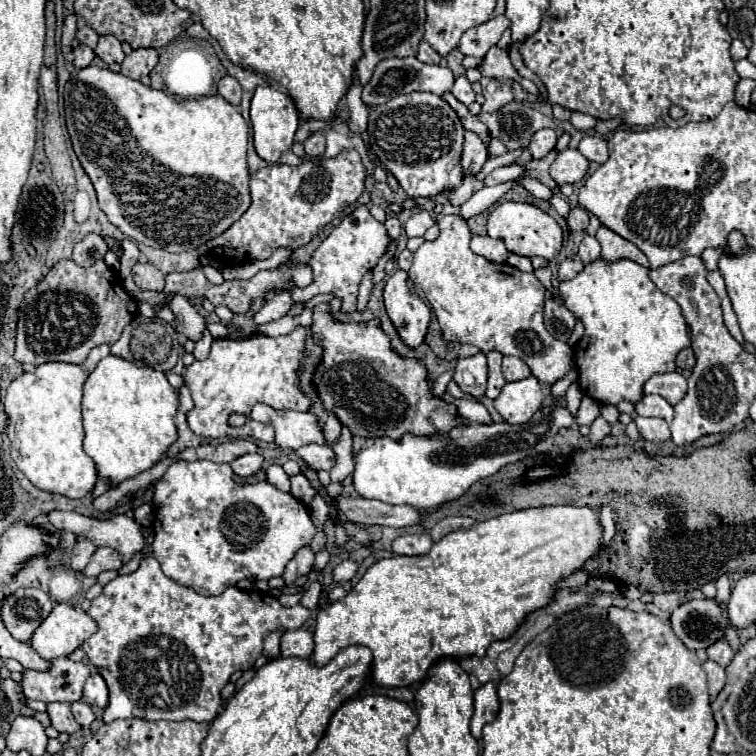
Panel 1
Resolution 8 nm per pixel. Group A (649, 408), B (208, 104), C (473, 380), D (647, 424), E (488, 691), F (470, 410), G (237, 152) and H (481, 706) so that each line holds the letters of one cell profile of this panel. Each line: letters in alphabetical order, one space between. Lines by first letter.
A
B G
C
D
E H
F

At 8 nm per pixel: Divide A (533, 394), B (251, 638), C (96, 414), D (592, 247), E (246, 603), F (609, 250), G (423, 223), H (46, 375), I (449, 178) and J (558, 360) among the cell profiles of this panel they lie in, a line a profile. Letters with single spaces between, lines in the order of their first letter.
A
B E
C
D
F
G
H
I
J

